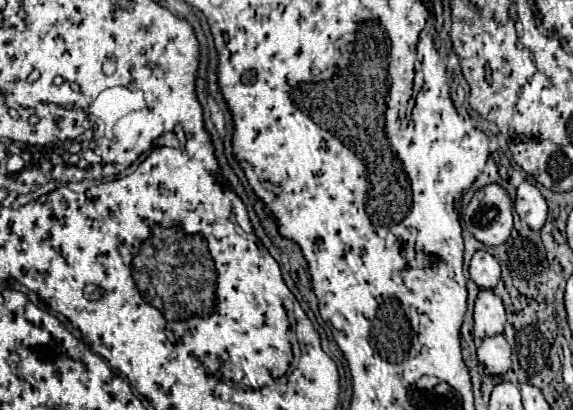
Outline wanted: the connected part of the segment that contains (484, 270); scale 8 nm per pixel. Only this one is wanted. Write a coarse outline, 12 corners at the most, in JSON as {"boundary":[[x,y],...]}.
{"boundary":[[476,252],[470,278],[478,288],[496,288],[500,264],[488,252]]}

